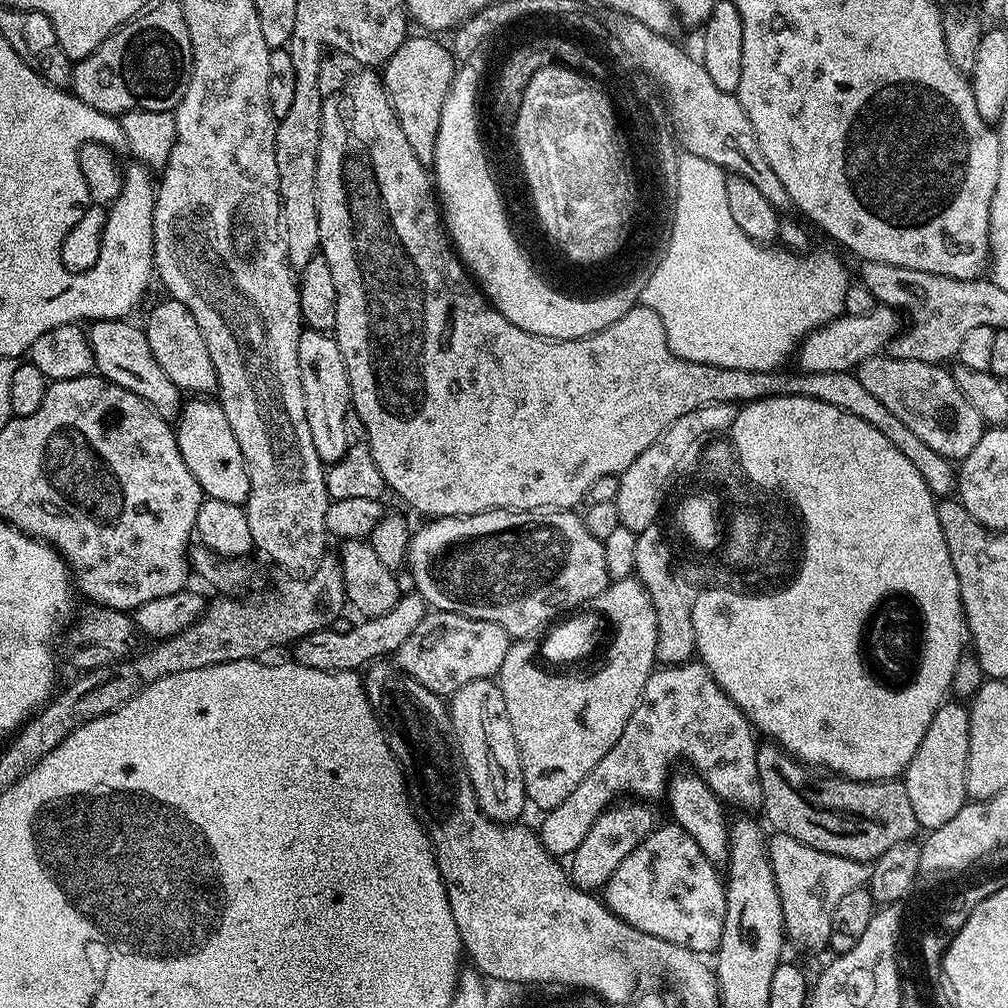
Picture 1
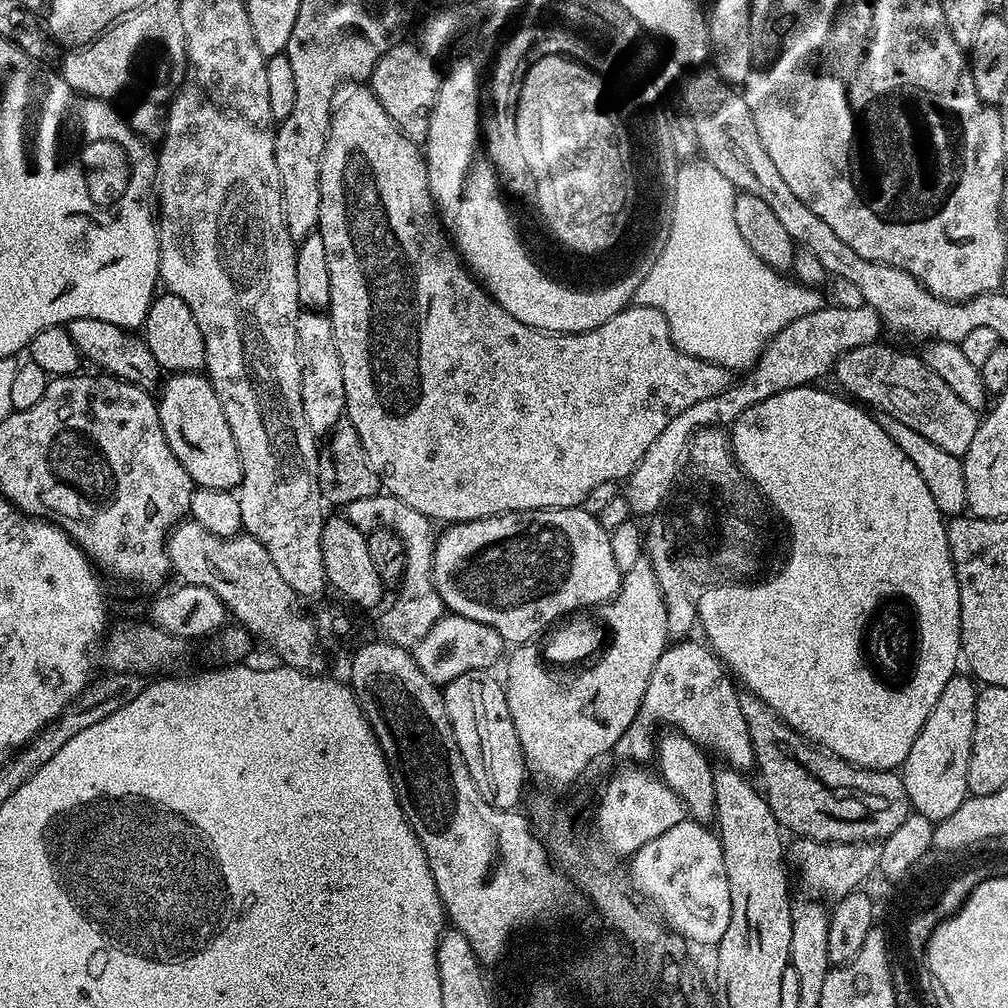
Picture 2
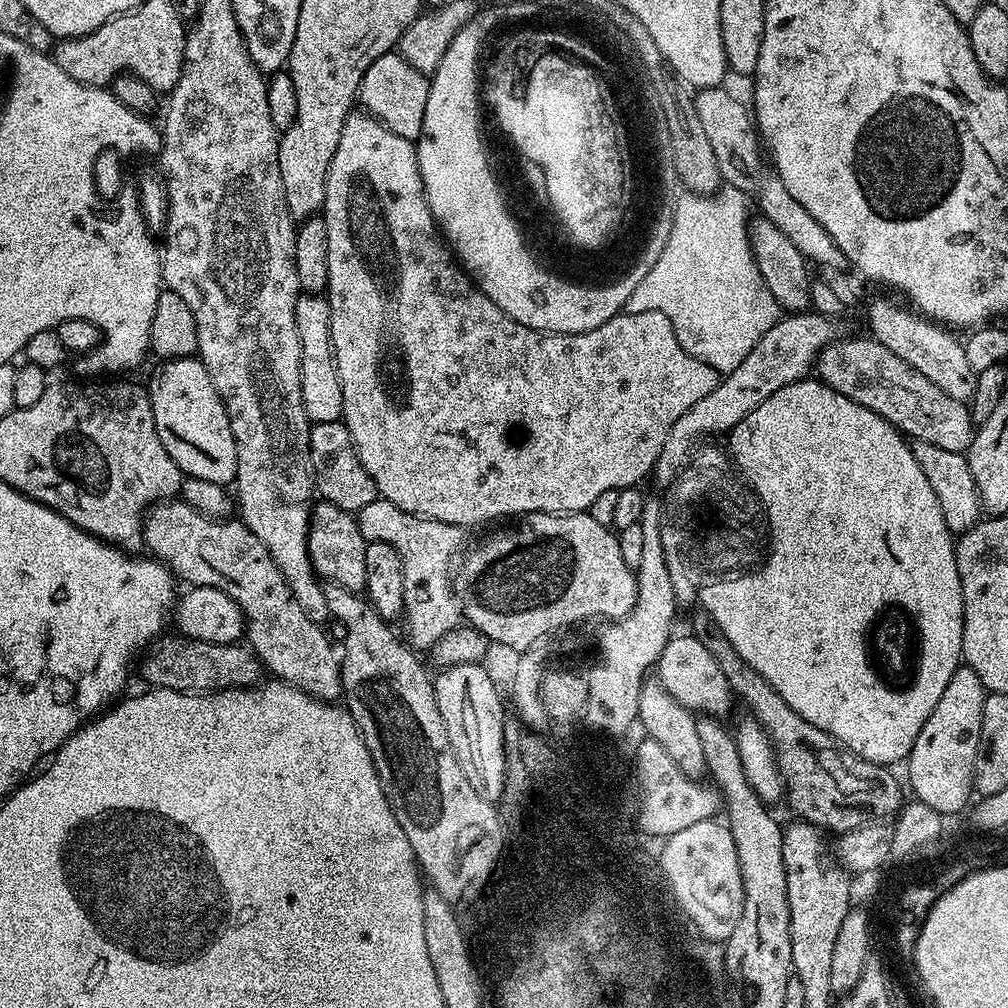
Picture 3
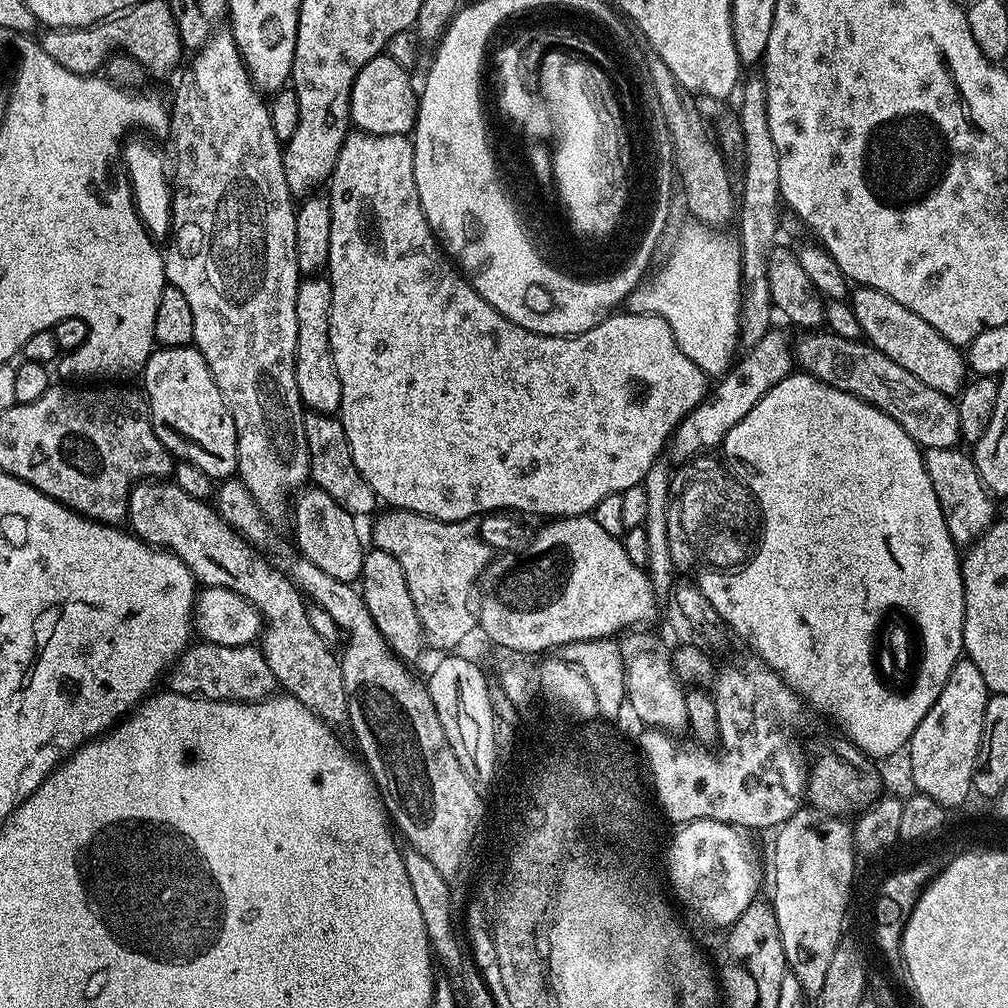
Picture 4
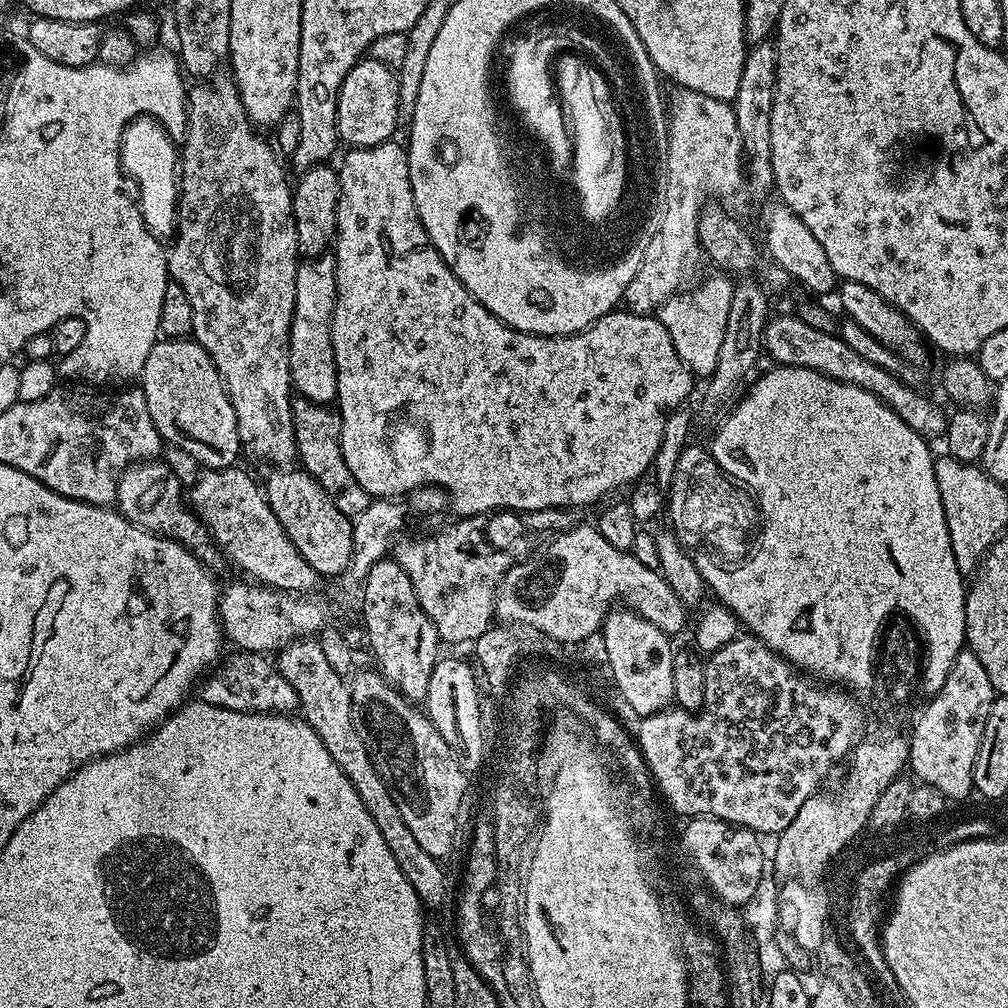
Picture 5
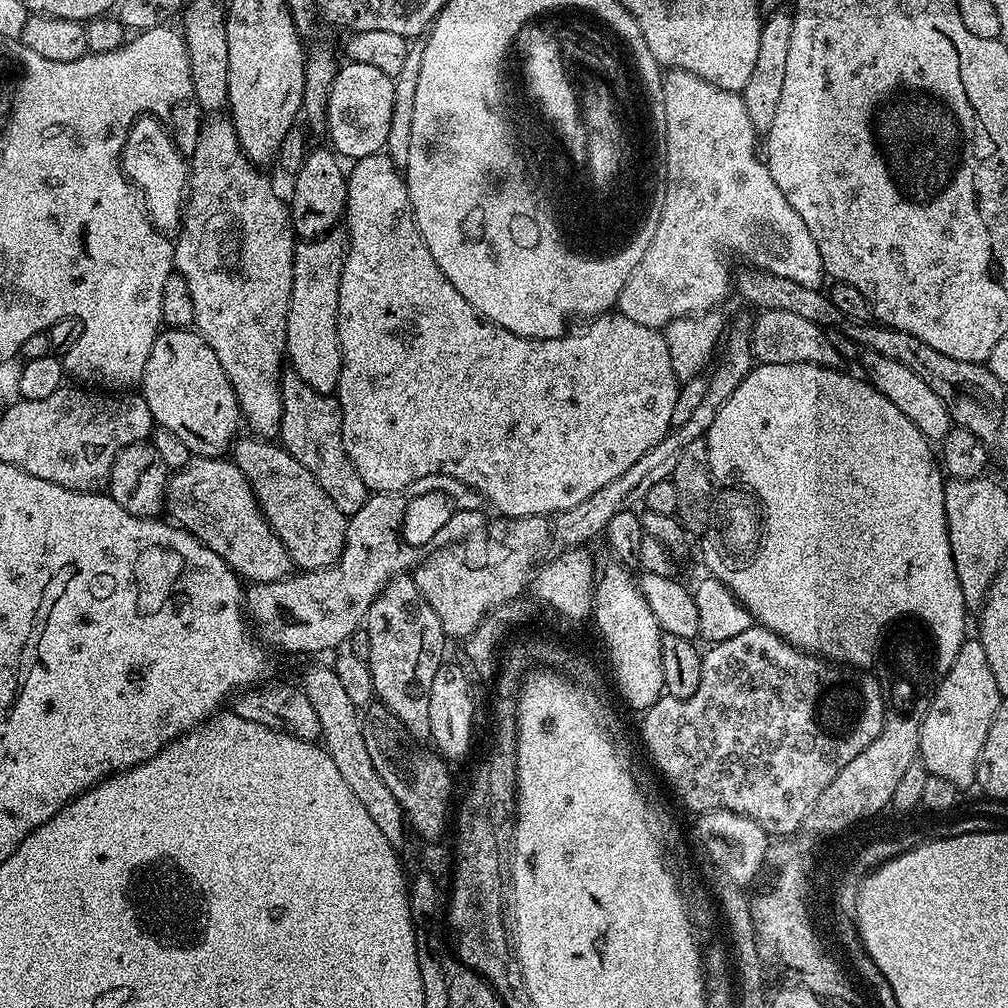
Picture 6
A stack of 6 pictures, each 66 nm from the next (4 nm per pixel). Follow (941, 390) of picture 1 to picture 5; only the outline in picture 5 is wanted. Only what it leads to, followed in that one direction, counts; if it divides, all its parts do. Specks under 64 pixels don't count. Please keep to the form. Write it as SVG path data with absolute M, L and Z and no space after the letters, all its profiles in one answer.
M798 314L792 316L773 315L768 320L763 333L763 351L772 359L771 363L776 366L789 368L809 368L823 376L834 378L843 384L853 384L862 390L872 392L882 403L890 406L906 426L910 426L925 438L943 437L944 429L948 426L948 416L928 396L915 392L910 385L895 372L888 372L879 368L872 362L862 358L857 351L850 350L846 342L837 333L826 334L825 331L814 330L802 321Z

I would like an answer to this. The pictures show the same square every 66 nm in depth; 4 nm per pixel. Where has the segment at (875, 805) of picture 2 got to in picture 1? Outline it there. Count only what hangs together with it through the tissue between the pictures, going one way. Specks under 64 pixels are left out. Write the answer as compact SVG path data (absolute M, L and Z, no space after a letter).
M764 742L757 747L756 761L762 782L762 813L765 818L776 827L777 833L794 838L814 850L851 860L874 862L886 854L890 846L909 843L915 837L912 835L918 832L910 797L899 779L848 780L842 774L817 774L772 742Z

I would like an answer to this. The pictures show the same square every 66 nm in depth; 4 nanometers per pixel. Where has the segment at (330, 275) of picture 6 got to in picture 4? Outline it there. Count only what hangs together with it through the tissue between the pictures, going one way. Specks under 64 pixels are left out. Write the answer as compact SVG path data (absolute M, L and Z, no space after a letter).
M312 274L301 279L296 313L298 314L298 342L296 343L296 377L300 400L305 409L313 412L339 413L342 386L330 350L330 306L332 287L323 275Z

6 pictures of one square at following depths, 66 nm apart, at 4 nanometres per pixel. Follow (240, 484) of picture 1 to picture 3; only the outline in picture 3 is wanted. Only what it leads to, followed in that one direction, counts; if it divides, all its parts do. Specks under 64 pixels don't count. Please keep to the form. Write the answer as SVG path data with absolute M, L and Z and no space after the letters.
M179 356L177 360L165 360L159 366L161 368L153 374L152 381L147 381L146 387L154 410L154 426L158 430L158 438L162 438L162 446L166 446L166 454L170 454L184 476L231 485L236 479L236 443L224 400L218 394L206 366L196 356Z

